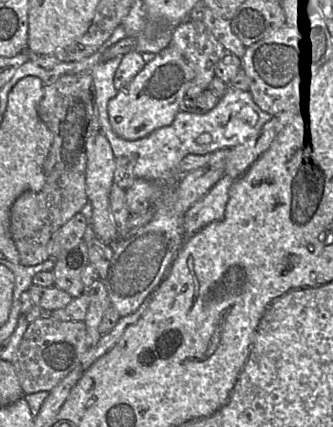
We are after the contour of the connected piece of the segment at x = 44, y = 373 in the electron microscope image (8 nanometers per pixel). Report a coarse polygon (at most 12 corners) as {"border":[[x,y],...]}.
{"border":[[44,313],[12,362],[24,394],[51,391],[88,349],[84,321]]}

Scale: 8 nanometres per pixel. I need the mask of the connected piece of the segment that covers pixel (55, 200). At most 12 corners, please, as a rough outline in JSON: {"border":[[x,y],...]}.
{"border":[[89,71],[45,85],[53,134],[45,184],[10,210],[20,264],[51,256],[88,202],[87,150],[100,132]]}

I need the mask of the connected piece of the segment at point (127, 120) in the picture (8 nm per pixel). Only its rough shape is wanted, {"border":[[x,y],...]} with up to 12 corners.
{"border":[[161,50],[108,102],[137,140],[170,125],[193,70]]}

